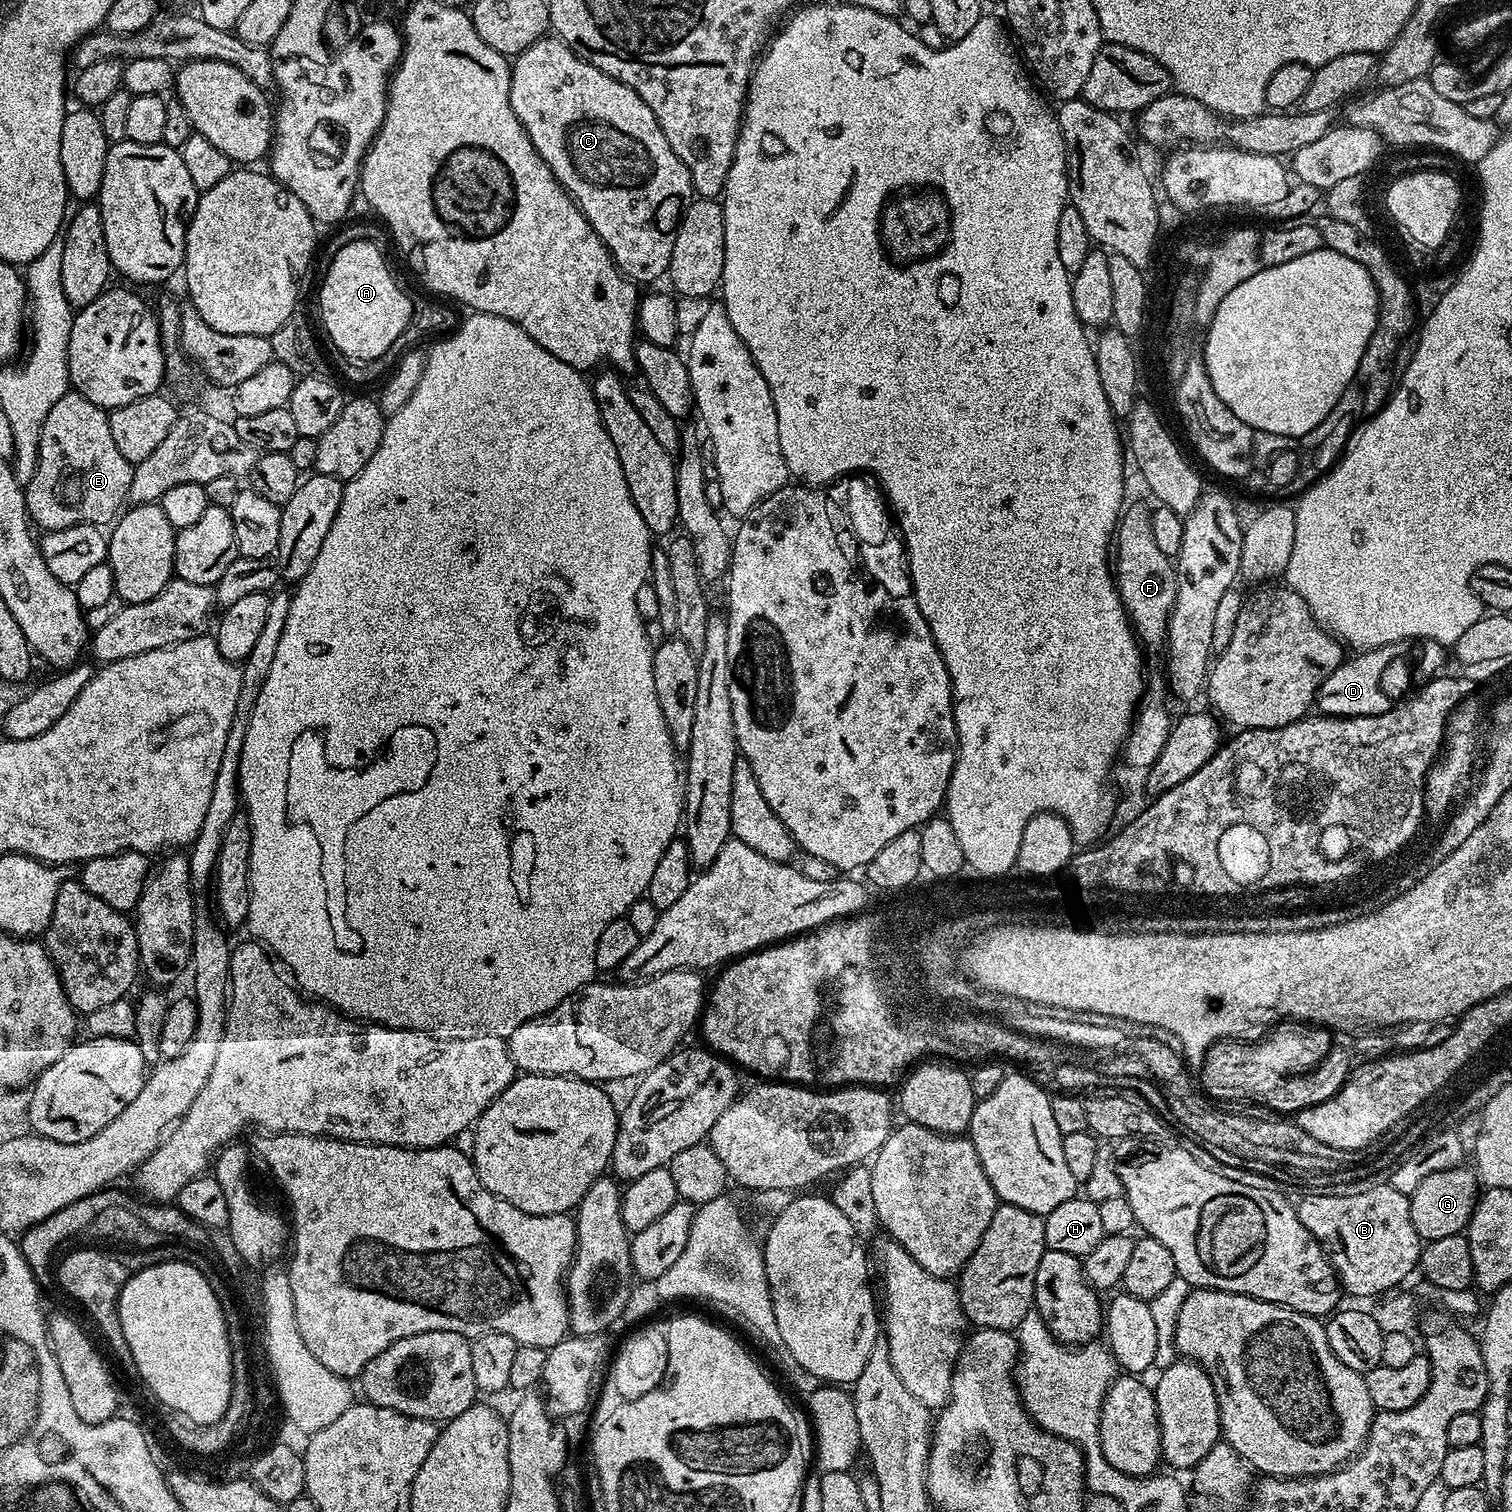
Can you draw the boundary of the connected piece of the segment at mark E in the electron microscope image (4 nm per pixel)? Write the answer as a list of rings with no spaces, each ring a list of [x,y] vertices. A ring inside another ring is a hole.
[[[69,390],[46,414],[40,461],[34,478],[24,489],[31,523],[44,532],[57,532],[79,524],[104,526],[107,520],[115,521],[128,500],[133,467],[122,458],[122,450],[114,446],[108,412],[79,392]]]

